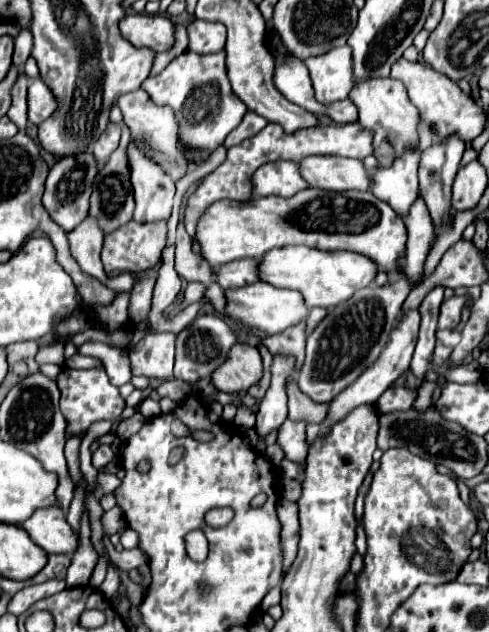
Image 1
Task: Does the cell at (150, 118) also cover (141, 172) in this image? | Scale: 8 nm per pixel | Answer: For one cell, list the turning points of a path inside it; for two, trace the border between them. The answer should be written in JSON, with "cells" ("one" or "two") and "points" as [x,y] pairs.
{"cells":"two","points":[[131,141],[152,162],[160,165],[175,183]]}

